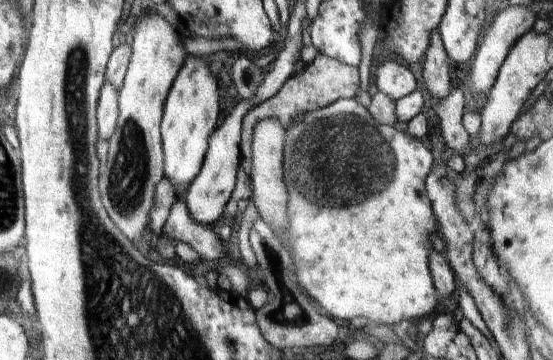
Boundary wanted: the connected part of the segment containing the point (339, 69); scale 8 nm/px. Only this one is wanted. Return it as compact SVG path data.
M318 53L312 63L306 64L305 69L298 74L293 74L282 85L276 94L265 101L252 107L243 118L241 132L240 166L251 176L251 138L255 126L262 119L277 120L285 132L292 126L293 120L300 114L316 109L323 109L340 99L352 99L359 87L359 68L342 64L339 60Z

